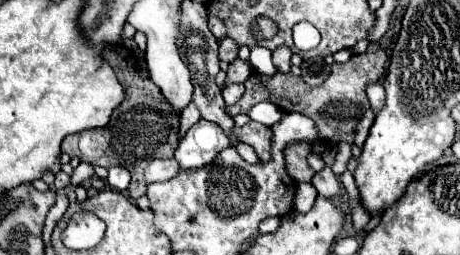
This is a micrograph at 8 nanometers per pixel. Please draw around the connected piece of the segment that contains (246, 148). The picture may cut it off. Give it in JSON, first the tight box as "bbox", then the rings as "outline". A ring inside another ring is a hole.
{"bbox":[231,141,260,164],"outline":[[[237,141],[237,143],[231,143],[231,146],[233,147],[236,146],[237,152],[248,163],[256,164],[260,161],[259,157],[257,156],[257,154],[255,153],[254,149],[251,146],[241,141]]]}

